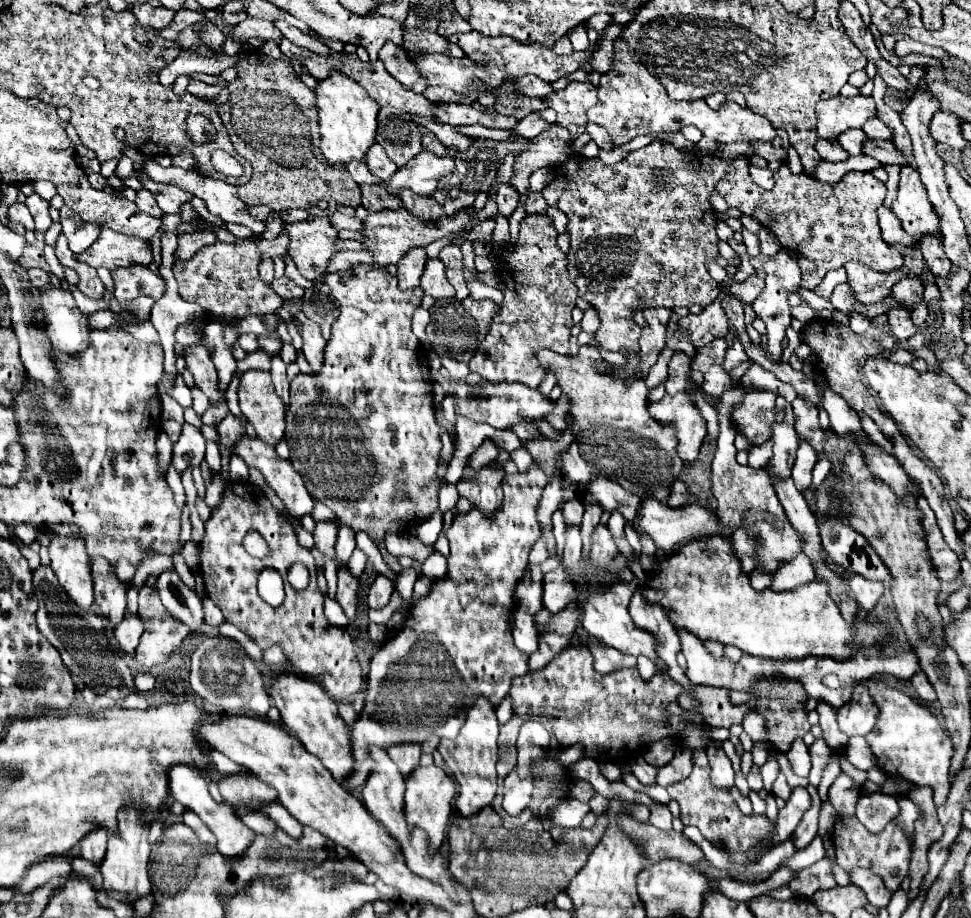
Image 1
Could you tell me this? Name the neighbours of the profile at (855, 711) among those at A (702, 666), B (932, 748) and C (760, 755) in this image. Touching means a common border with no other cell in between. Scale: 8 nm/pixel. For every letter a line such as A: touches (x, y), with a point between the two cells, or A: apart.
A: touches (850, 693)
B: touches (874, 706)
C: apart

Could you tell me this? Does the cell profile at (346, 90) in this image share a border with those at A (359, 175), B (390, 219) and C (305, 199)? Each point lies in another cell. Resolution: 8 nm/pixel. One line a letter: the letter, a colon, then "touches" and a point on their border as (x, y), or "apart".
A: touches (355, 160)
B: apart
C: touches (319, 133)

